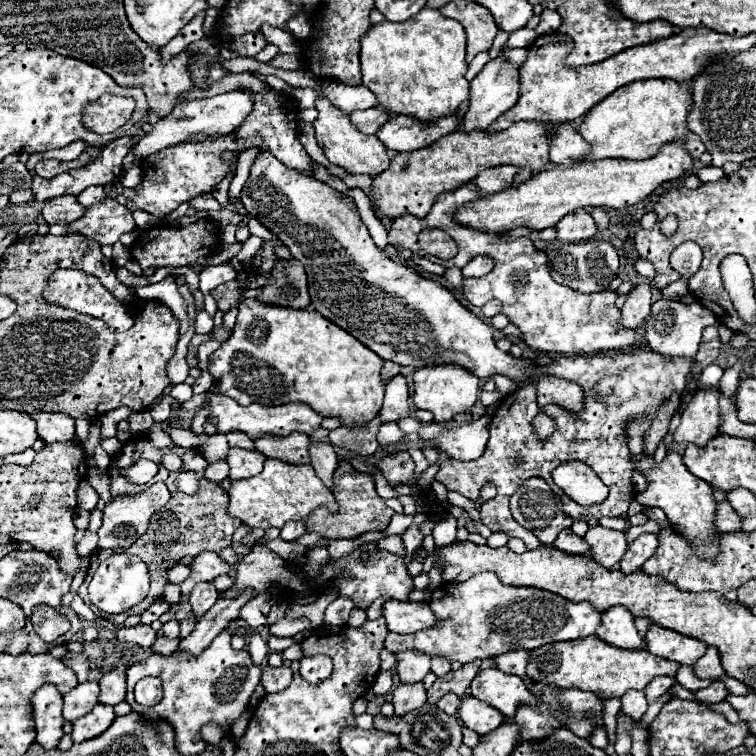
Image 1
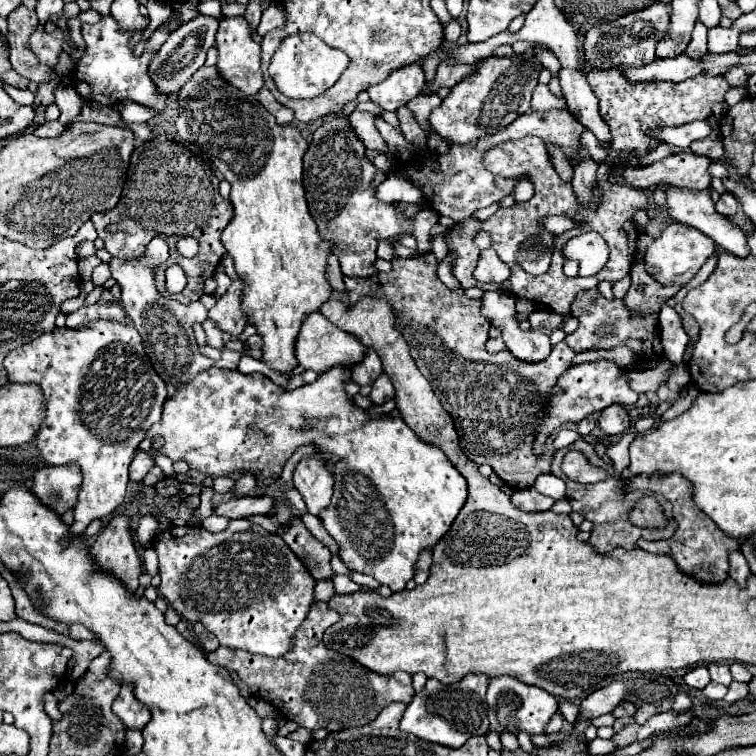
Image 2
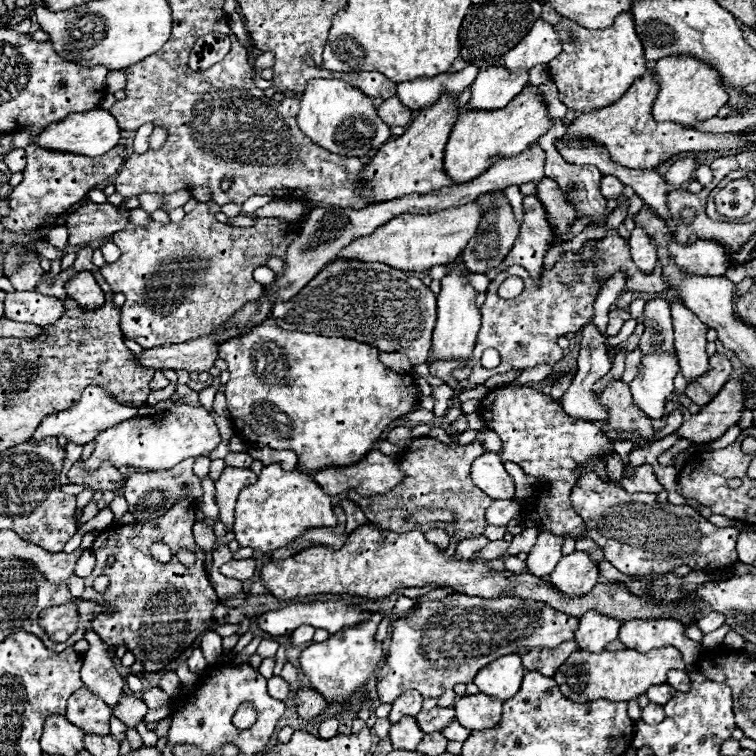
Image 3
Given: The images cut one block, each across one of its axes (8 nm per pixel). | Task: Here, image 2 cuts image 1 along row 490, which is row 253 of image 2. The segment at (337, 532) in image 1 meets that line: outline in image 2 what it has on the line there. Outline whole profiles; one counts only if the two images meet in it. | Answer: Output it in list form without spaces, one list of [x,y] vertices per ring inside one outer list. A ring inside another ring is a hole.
[[[336,116],[314,132],[304,156],[304,188],[308,210],[318,226],[320,236],[334,244],[332,254],[338,256],[344,276],[350,278],[374,276],[378,242],[410,234],[413,229],[411,217],[398,212],[394,204],[376,200],[374,188],[370,184],[376,168],[364,156],[364,150],[366,148],[348,124],[348,118]]]

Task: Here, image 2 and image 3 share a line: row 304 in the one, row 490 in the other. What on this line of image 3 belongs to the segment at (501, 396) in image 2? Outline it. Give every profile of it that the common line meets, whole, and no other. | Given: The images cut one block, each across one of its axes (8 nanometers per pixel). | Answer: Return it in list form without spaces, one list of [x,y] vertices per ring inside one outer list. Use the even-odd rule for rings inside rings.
[[[414,438],[412,444],[404,450],[402,454],[402,470],[406,472],[406,482],[398,484],[394,490],[386,494],[376,494],[370,498],[362,498],[356,492],[346,492],[346,500],[354,502],[356,506],[362,508],[366,518],[388,532],[410,532],[410,530],[420,530],[420,532],[430,532],[434,528],[442,528],[448,534],[456,532],[456,542],[462,542],[464,538],[470,536],[480,536],[486,528],[484,512],[492,504],[492,498],[482,494],[472,482],[470,482],[470,466],[474,458],[482,456],[486,452],[482,440],[474,440],[468,446],[460,444],[450,444],[446,446],[444,442],[436,438]],[[420,508],[428,510],[438,510],[446,508],[456,514],[454,524],[438,524],[438,522],[428,522],[428,524],[414,524],[408,522],[408,516]]]

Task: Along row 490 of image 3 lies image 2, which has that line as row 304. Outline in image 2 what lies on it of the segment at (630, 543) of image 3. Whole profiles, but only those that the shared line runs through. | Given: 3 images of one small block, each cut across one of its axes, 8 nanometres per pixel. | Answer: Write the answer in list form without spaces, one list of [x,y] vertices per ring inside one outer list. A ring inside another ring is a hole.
[[[598,288],[592,290],[584,290],[578,292],[572,306],[570,306],[570,314],[574,318],[578,318],[580,326],[568,334],[564,338],[564,342],[574,350],[574,352],[586,352],[586,350],[612,350],[616,346],[626,346],[630,348],[634,354],[638,354],[640,358],[646,360],[656,360],[662,358],[662,344],[660,344],[660,330],[658,330],[658,312],[654,314],[632,314],[632,310],[628,310],[628,306],[624,304],[624,300],[612,298],[606,300]]]

